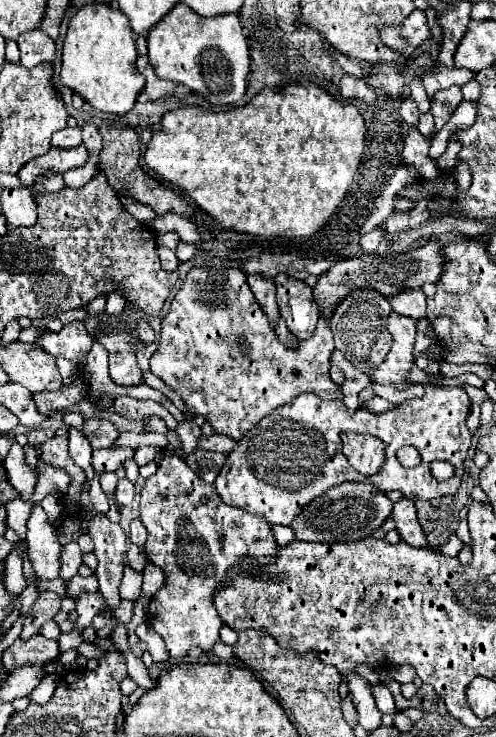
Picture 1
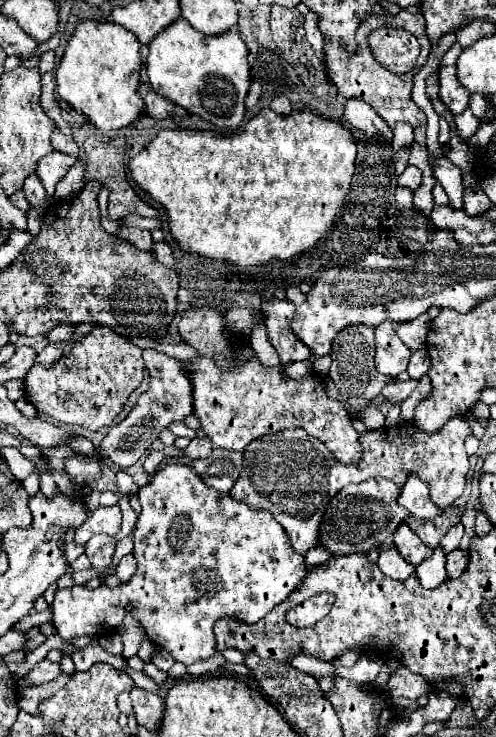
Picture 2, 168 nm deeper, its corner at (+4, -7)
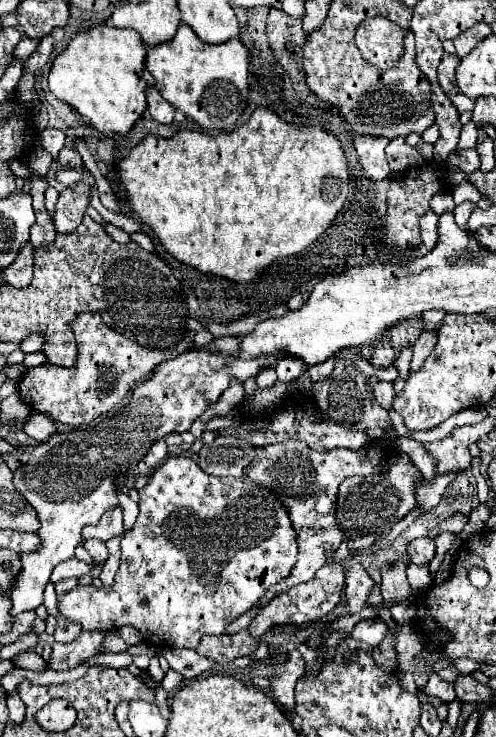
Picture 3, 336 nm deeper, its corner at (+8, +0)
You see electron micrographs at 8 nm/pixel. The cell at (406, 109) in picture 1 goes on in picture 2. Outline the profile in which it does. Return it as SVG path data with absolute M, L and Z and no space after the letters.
M398 123L392 131L394 131L394 141L392 141L394 151L398 151L398 149L402 149L402 147L408 147L408 145L412 143L412 139L414 139L412 127L410 127L408 123Z

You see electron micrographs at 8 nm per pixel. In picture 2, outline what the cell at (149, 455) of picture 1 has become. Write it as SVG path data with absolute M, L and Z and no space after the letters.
M152 451L152 453L146 457L146 461L144 461L144 469L146 469L150 475L154 475L164 461L166 461L166 455L164 455L164 453Z

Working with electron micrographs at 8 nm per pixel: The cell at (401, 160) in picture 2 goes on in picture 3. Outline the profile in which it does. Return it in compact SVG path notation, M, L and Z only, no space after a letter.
M356 134L354 136L354 146L360 158L360 164L366 172L368 178L372 180L384 180L390 176L390 166L384 156L384 148L390 140L386 136L366 136L366 134Z

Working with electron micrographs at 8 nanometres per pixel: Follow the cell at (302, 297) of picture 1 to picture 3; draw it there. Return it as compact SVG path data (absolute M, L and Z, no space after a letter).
M282 354L280 360L276 360L276 374L278 374L278 380L282 380L282 382L292 382L294 378L300 376L302 366L304 366L304 364L302 364L296 356Z

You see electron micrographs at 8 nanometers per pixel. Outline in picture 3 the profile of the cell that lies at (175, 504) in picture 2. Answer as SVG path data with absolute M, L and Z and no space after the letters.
M174 456L174 458L168 458L162 466L158 466L154 474L150 474L146 486L140 490L140 502L138 504L140 504L138 520L136 520L132 530L124 532L124 538L120 542L120 546L122 546L122 562L120 562L120 568L116 572L114 584L110 588L106 588L106 586L102 586L102 588L76 586L74 590L58 596L58 612L66 620L82 624L84 630L110 632L110 630L118 630L124 624L130 624L142 634L144 642L150 644L150 646L196 648L204 634L216 634L216 636L224 634L228 624L232 624L238 616L242 616L248 610L252 610L264 598L266 590L276 586L280 580L288 578L290 572L292 572L292 566L296 564L296 556L298 556L296 536L292 532L292 524L288 524L288 514L284 512L284 506L280 504L280 500L276 500L276 496L272 496L272 492L250 484L248 478L216 478L216 476L206 474L194 460L190 460L186 456Z

